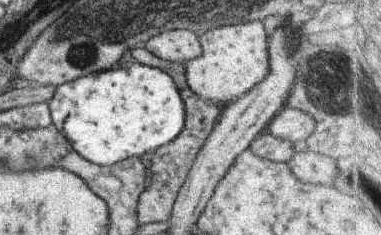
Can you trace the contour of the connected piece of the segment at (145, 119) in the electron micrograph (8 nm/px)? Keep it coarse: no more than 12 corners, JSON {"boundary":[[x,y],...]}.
{"boundary":[[125,59],[55,87],[53,125],[115,165],[172,142],[185,104]]}

